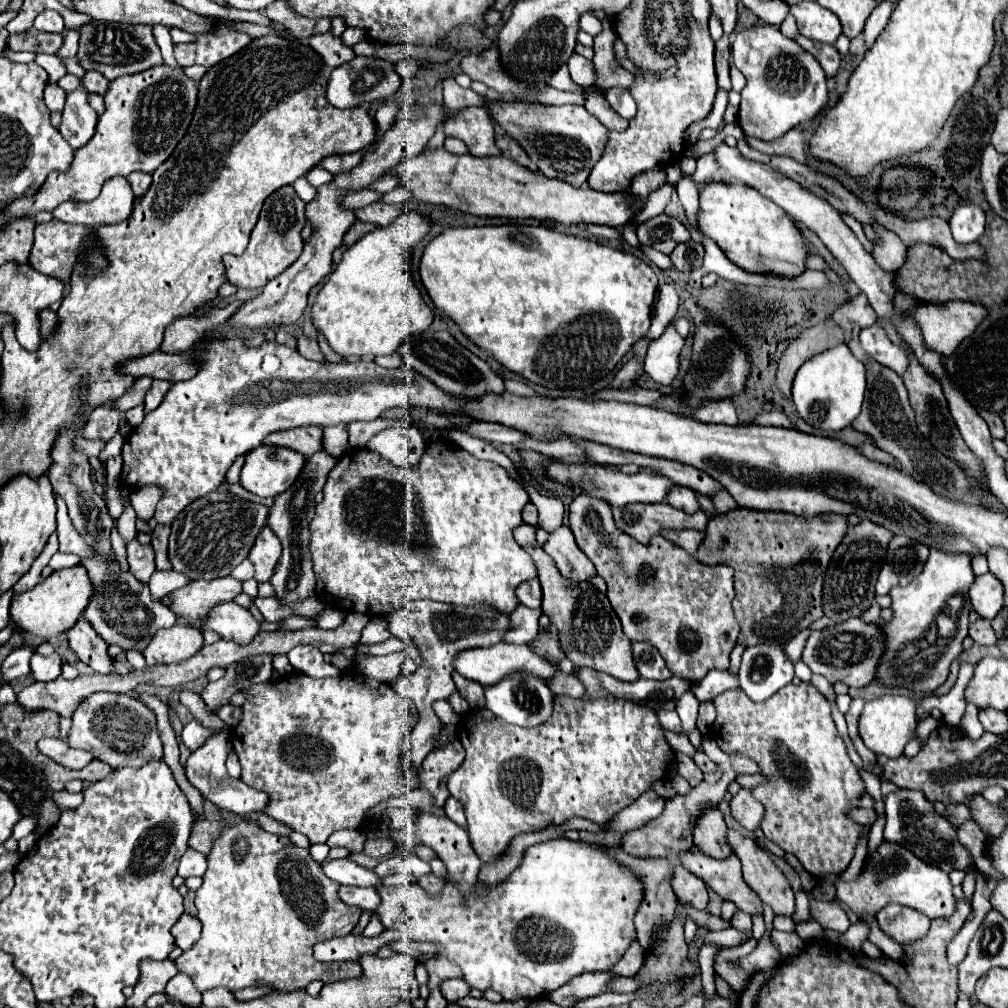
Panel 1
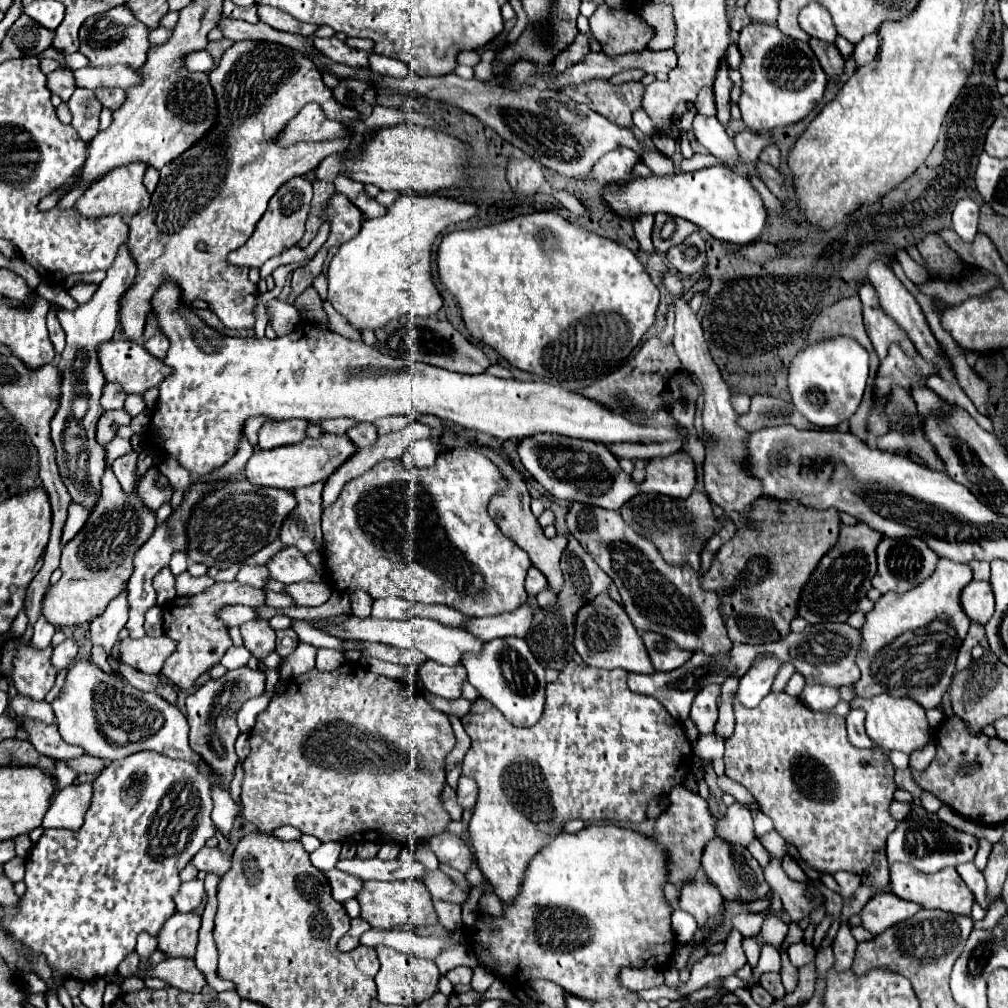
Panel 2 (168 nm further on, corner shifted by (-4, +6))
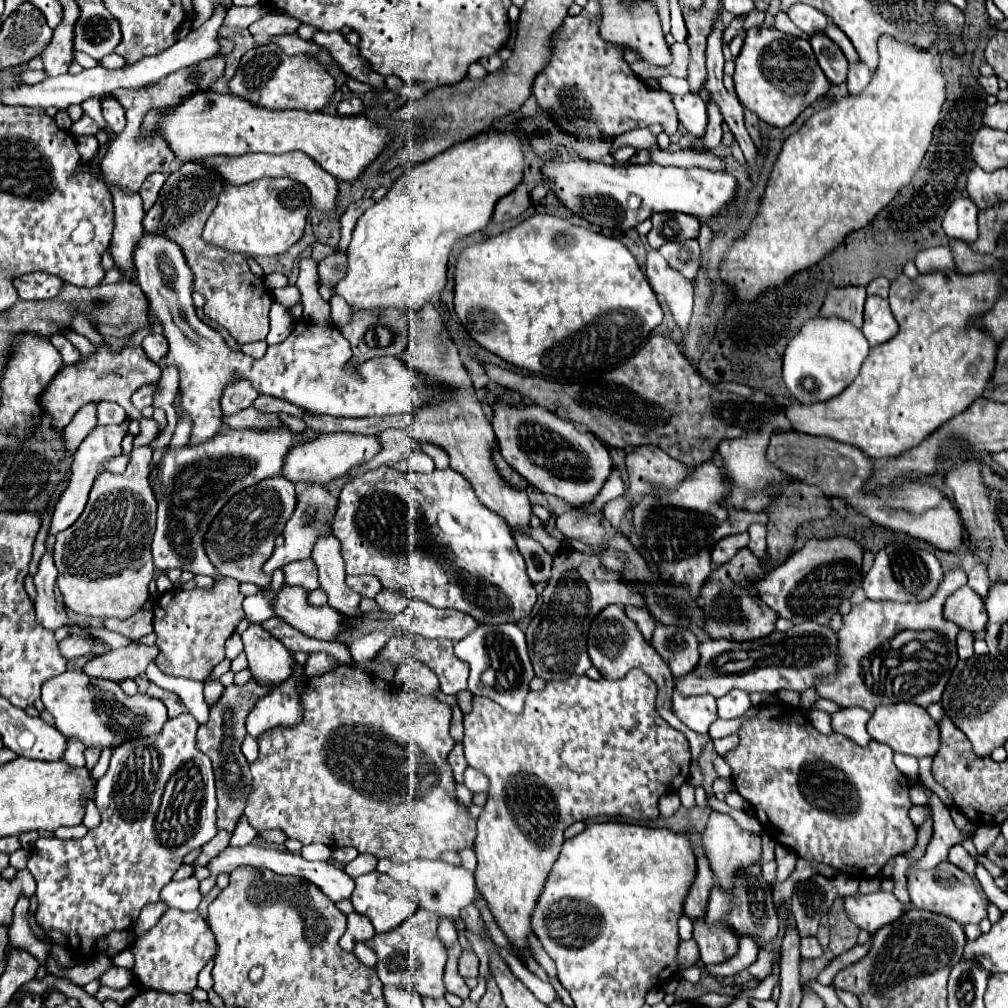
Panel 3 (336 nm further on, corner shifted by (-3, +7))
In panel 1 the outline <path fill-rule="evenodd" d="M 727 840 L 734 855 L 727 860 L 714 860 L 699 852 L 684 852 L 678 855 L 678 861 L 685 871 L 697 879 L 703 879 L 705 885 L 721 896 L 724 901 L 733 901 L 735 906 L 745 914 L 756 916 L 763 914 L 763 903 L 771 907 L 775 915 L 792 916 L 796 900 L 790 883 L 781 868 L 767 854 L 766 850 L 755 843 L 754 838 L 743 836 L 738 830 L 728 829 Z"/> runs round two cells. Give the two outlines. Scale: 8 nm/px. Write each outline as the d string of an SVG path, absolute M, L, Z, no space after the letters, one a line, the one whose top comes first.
M728 829L726 837L729 846L734 850L734 855L737 855L740 861L743 879L745 879L746 884L758 894L762 902L771 907L775 915L794 915L796 905L794 891L791 890L790 883L784 876L784 872L773 862L774 860L767 854L766 850L760 848L755 843L754 838L743 836L743 834L735 829Z
M684 852L678 855L678 861L685 871L694 874L697 879L703 879L705 885L724 901L733 901L739 910L751 917L763 914L763 903L743 879L737 855L727 860L714 860L699 852Z

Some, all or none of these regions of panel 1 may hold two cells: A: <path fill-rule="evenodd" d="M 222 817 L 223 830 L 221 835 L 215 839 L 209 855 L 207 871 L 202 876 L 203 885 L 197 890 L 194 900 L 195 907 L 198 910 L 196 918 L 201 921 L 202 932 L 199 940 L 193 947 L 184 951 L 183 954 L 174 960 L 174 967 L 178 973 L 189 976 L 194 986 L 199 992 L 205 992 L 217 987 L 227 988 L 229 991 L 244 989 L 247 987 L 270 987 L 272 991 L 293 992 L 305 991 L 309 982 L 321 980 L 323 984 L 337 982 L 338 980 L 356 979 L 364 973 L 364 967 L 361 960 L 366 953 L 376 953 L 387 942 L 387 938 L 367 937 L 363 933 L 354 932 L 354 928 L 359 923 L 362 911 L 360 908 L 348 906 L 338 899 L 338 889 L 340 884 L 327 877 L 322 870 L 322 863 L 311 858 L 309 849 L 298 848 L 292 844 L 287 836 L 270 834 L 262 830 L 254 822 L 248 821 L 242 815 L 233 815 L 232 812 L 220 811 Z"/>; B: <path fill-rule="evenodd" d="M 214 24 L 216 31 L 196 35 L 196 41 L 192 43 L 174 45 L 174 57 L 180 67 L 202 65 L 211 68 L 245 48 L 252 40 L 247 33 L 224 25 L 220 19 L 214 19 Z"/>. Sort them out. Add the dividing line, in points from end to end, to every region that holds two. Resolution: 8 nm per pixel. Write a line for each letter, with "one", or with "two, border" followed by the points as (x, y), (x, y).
A: two, border (353, 932), (330, 937), (318, 942), (313, 947), (313, 955), (321, 961), (360, 961)
B: one

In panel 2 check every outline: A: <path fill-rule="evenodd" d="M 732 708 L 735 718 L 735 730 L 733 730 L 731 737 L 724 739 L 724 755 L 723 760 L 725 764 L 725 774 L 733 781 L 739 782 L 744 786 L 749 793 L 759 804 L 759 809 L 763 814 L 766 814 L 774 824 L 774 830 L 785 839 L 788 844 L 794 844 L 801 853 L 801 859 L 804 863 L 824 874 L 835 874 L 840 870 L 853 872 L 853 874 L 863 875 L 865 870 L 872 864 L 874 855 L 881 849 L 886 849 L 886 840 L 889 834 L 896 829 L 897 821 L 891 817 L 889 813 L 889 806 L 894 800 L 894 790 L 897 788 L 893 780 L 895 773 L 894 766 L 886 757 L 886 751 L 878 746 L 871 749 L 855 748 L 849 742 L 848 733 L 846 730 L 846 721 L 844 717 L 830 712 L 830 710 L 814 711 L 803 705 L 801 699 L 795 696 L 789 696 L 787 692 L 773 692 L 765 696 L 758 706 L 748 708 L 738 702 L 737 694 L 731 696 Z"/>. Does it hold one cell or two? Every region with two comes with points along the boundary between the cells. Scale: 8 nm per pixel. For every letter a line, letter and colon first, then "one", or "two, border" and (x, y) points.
A: one

